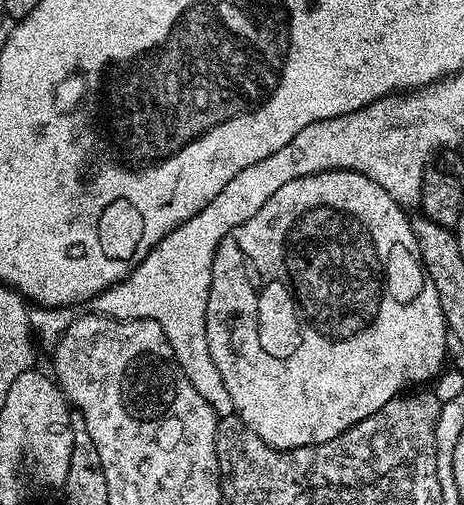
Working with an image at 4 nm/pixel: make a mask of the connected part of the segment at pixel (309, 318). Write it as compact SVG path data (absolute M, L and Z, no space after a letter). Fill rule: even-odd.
M324 170L311 176L287 180L251 220L239 224L217 245L215 260L211 268L211 292L207 300L207 348L223 384L227 384L227 393L231 395L233 412L237 417L276 450L294 450L304 446L318 446L327 440L335 440L347 428L367 420L387 400L398 394L417 388L420 382L432 383L441 373L445 362L445 338L447 327L443 308L439 304L439 292L425 271L421 256L417 252L417 241L413 235L413 223L410 215L375 180L350 170Z

